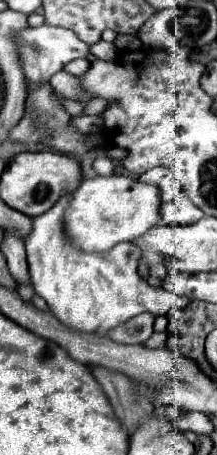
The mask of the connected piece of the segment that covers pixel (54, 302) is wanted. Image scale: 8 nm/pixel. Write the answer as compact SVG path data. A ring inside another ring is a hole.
M63 195L49 211L33 219L33 229L29 237L25 239L25 251L27 251L27 263L29 263L29 277L35 293L45 299L49 311L65 325L81 333L97 333L97 335L107 335L109 329L115 329L123 325L125 321L141 315L141 313L161 313L169 315L171 309L175 307L185 307L189 299L185 295L175 295L165 291L163 287L151 287L141 275L139 275L139 259L141 259L141 249L133 243L119 243L107 253L81 253L77 251L63 233L61 217L63 209L69 205L71 195Z

